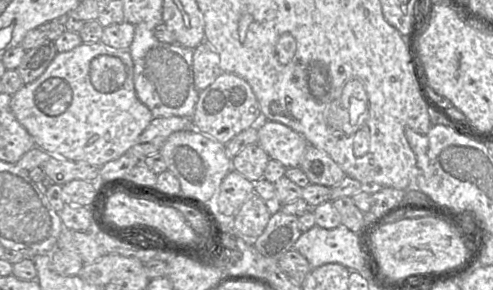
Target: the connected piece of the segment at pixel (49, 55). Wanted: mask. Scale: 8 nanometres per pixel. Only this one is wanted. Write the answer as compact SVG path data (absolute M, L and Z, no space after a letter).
M44 40L40 45L27 50L16 69L24 84L39 78L58 54L54 41Z

